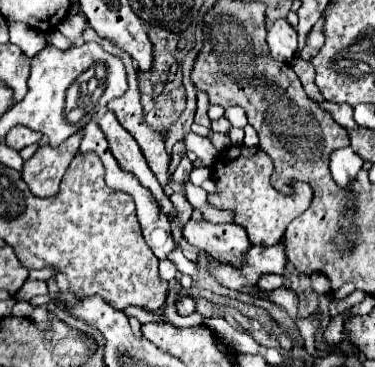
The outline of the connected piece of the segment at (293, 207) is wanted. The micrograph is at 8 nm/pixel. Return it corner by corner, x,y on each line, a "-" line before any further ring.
231,146
219,158
213,168
217,192
209,194
209,202
217,208
227,208
235,212
235,224
241,224
251,244
259,246
273,246
277,244
287,224
303,214
311,204
311,186
307,182
291,182
291,194
283,194
271,186
273,174
273,160
259,148
259,146

